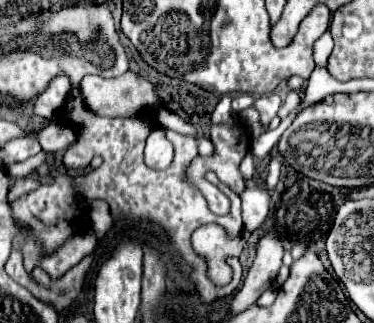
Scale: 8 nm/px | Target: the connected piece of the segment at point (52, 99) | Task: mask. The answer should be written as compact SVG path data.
M65 75L55 77L49 83L49 87L37 97L33 113L37 113L43 119L57 119L57 113L61 111L69 89L71 89L71 83L69 83L69 79Z

